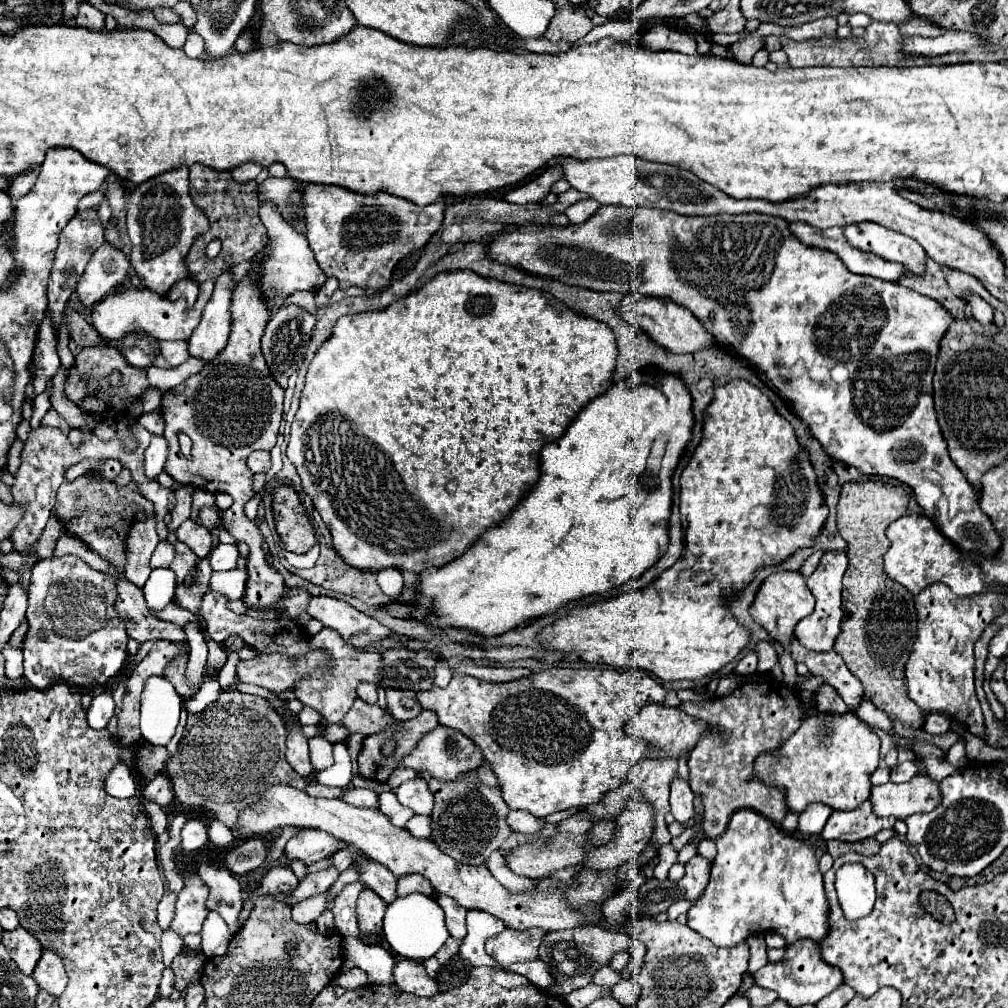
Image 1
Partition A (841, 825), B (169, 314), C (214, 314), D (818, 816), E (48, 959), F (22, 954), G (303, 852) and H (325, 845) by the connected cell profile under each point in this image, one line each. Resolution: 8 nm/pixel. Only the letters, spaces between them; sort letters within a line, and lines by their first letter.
A
B
C
D
E
F
G H

